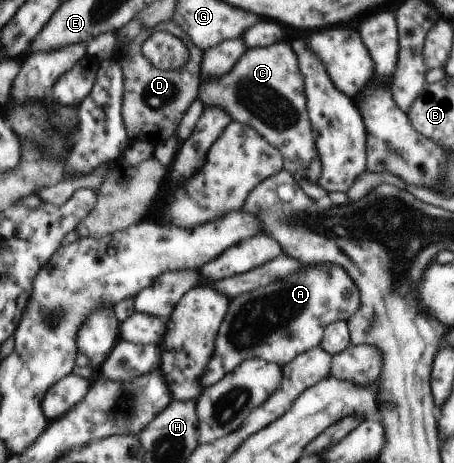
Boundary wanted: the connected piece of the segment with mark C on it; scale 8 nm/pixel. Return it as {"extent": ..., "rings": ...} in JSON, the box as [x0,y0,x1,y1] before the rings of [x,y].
{"extent":[198,42,327,202],"rings":[[[287,42],[271,44],[267,48],[247,50],[247,54],[241,56],[236,62],[237,66],[231,69],[221,79],[208,79],[201,81],[201,91],[198,99],[203,101],[204,106],[221,106],[225,108],[233,121],[239,121],[244,125],[254,128],[269,144],[272,144],[284,158],[284,169],[292,174],[292,177],[312,199],[317,202],[326,202],[327,194],[320,185],[322,164],[316,149],[314,130],[306,107],[306,92],[304,78],[299,72],[297,58]]]}

